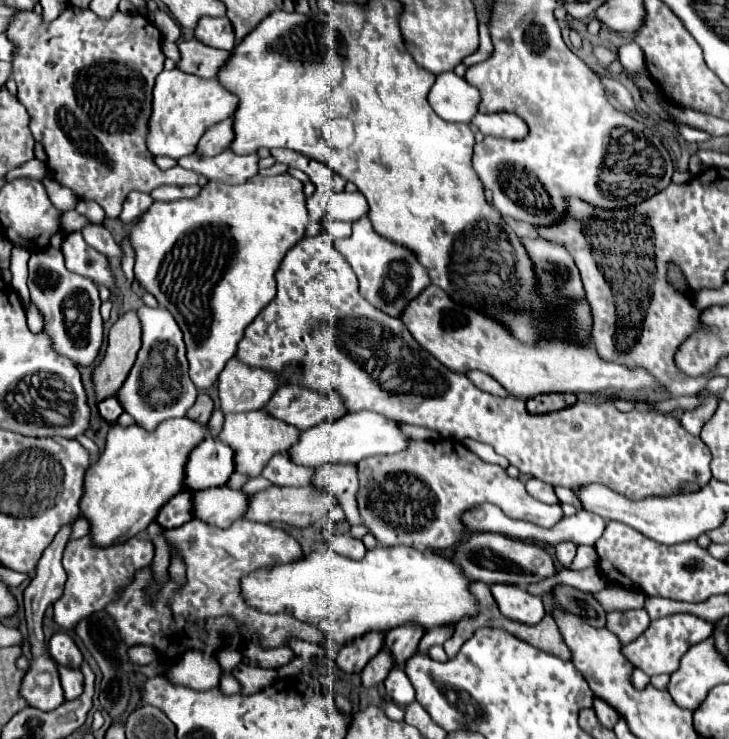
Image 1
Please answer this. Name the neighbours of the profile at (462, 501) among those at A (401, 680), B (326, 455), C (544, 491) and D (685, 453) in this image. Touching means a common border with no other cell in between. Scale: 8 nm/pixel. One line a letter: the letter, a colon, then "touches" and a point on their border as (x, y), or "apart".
A: apart
B: touches (385, 454)
C: touches (536, 498)
D: touches (452, 438)

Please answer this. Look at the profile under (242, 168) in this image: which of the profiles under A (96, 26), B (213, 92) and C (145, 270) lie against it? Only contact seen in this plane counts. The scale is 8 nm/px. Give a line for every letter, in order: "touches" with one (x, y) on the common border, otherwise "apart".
A: touches (193, 170)
B: touches (187, 154)
C: touches (232, 184)

